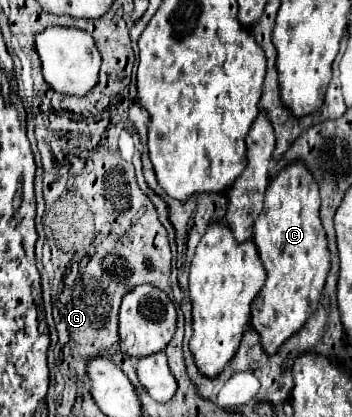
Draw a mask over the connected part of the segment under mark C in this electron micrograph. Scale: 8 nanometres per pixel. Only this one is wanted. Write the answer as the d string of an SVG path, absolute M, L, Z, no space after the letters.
M294 162L280 170L268 184L264 208L254 222L252 240L266 270L266 284L258 298L254 298L250 324L260 334L262 348L268 354L278 352L278 348L318 310L330 268L330 252L318 208L320 194L314 178L302 162Z

